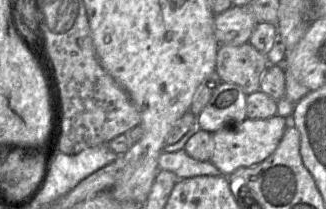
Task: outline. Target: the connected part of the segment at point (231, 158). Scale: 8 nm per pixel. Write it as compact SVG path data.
M279 115L268 119L245 119L240 124L227 124L213 134L214 150L210 161L224 176L241 167L255 166L267 159L278 147L290 120Z

